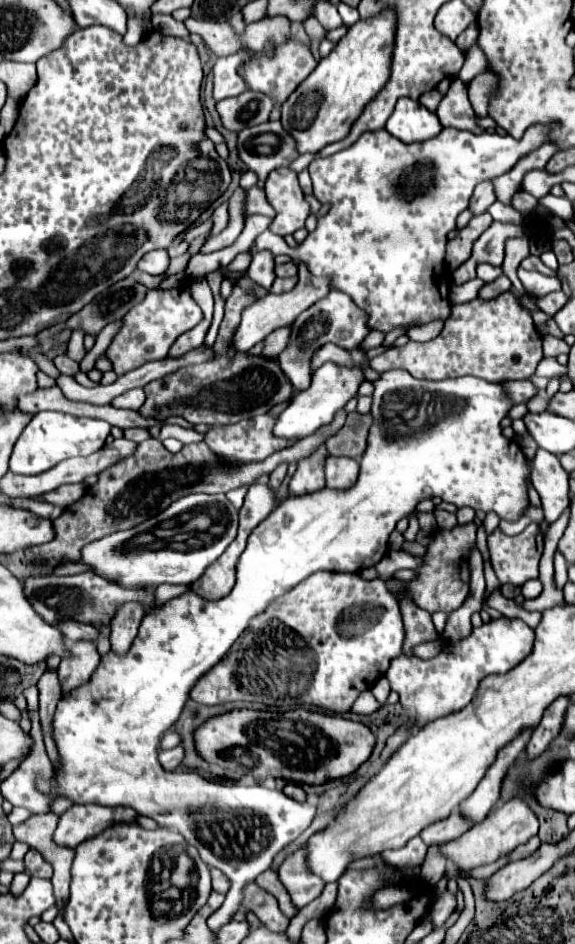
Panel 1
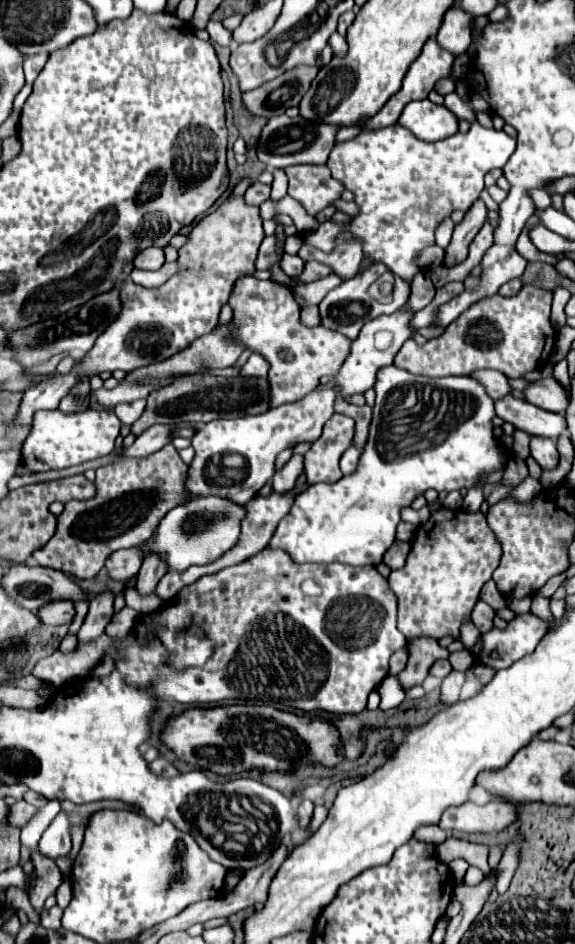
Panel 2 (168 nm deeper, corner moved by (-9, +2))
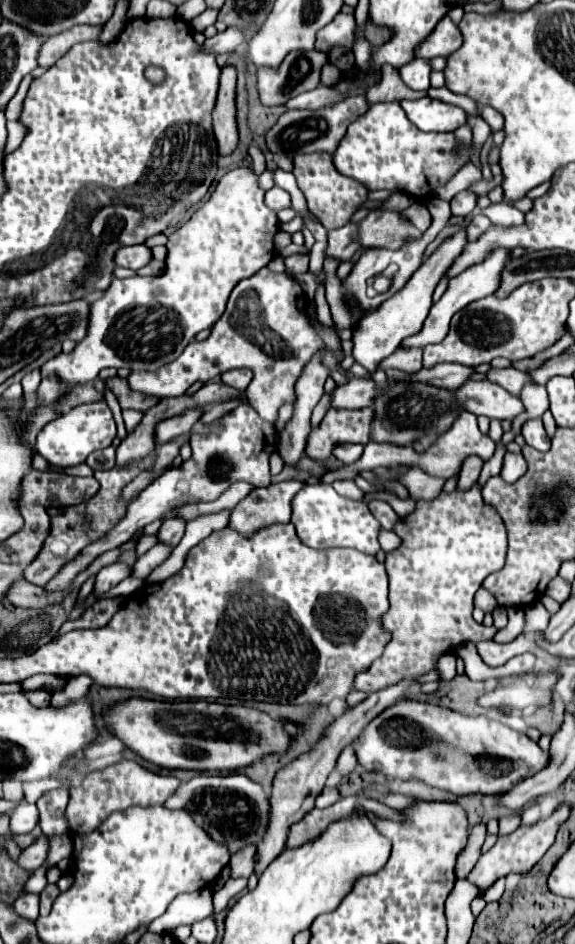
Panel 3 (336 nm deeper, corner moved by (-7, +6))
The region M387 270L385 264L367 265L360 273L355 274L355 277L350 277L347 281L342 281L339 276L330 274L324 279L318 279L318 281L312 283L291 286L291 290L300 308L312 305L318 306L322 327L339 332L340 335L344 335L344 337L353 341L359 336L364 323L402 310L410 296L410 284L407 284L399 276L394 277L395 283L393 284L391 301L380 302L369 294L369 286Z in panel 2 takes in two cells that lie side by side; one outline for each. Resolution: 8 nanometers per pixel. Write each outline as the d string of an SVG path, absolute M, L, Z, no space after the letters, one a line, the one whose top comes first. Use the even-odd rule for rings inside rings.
M385 264L367 265L360 273L355 274L355 277L342 281L338 287L329 291L325 298L318 303L321 326L339 332L340 335L344 335L344 337L348 337L353 341L359 336L364 323L383 315L391 315L397 310L402 310L410 296L411 288L410 284L407 284L399 276L394 277L395 283L393 284L391 301L387 303L380 302L369 294L369 286L387 270Z
M330 274L324 279L318 279L318 281L312 283L291 286L291 290L300 308L312 305L318 306L325 295L341 283L342 280L339 276Z

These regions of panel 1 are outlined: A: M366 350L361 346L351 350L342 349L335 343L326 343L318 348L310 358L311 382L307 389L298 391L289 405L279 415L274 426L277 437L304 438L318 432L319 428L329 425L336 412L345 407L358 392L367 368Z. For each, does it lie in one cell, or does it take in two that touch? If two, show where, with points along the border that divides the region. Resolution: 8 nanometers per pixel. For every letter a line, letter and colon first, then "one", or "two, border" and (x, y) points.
A: two, border (349, 350), (352, 361), (349, 365), (342, 365), (328, 360), (312, 375)

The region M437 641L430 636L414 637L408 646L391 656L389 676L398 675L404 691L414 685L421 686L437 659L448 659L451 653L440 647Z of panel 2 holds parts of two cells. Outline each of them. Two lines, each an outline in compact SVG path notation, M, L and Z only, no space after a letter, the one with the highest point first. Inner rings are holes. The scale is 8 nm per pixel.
M430 636L411 638L408 642L408 661L405 669L399 672L398 679L404 691L414 685L421 686L429 675L431 665L438 660L448 659L447 648L439 646L438 640Z
M405 646L404 649L399 649L393 653L390 659L390 671L389 676L398 675L399 672L405 669L408 661L408 646Z

